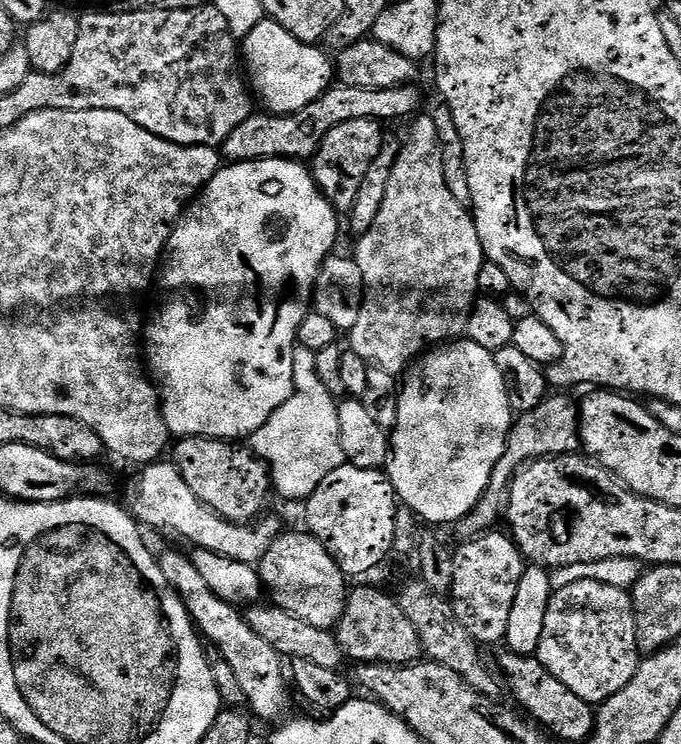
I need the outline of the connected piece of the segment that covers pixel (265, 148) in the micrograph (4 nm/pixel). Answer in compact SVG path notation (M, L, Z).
M337 83L327 88L310 106L302 106L294 114L277 116L275 114L253 114L226 138L222 146L225 161L241 164L251 160L298 160L311 161L320 148L320 143L342 122L351 120L404 120L415 117L421 111L420 92L415 83L403 84L390 90L362 90L362 86L346 86Z

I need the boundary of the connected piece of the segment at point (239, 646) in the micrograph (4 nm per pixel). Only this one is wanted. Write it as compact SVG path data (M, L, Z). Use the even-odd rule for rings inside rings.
M166 552L161 558L158 558L158 563L162 574L165 575L170 586L175 589L186 606L197 631L207 641L209 639L211 647L218 649L226 658L226 662L233 667L234 674L241 683L247 707L251 708L249 711L264 722L281 721L290 706L289 696L292 695L292 692L286 679L285 667L284 670L282 668L283 659L277 651L261 636L255 634L237 607L220 600L214 594L210 586L203 580L198 568L186 554L184 556L178 552Z

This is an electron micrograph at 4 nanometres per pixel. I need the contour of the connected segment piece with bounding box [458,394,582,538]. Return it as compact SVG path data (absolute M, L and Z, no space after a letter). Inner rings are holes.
M549 395L537 408L529 412L521 412L513 419L512 429L506 442L506 451L494 466L494 474L490 478L487 490L482 498L458 521L458 529L464 538L475 538L485 535L497 527L496 519L501 519L506 508L508 488L512 485L517 472L533 460L543 460L545 456L562 456L576 454L581 451L580 443L580 409L577 401L568 396Z

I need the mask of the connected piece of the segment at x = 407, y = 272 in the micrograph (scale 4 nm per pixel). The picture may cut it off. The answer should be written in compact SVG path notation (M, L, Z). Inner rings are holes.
M428 114L417 115L408 126L408 133L403 133L400 153L394 162L394 170L390 174L390 186L386 186L386 198L382 198L382 210L378 210L378 218L374 221L374 226L370 226L368 233L355 241L356 254L354 253L355 271L358 273L359 283L362 285L362 299L359 301L360 313L357 316L357 322L350 331L350 337L352 337L350 348L351 351L358 354L358 358L362 358L371 367L386 370L386 374L395 377L399 377L413 361L423 356L425 352L441 344L461 339L467 333L472 306L478 299L478 270L482 270L486 259L484 247L478 238L476 221L472 219L471 211L462 202L458 202L458 198L454 198L454 194L450 194L450 186L446 186L438 126Z

